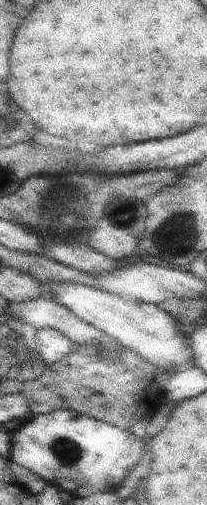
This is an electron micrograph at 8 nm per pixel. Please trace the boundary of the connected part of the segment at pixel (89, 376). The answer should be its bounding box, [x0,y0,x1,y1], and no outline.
[21,344,171,430]

